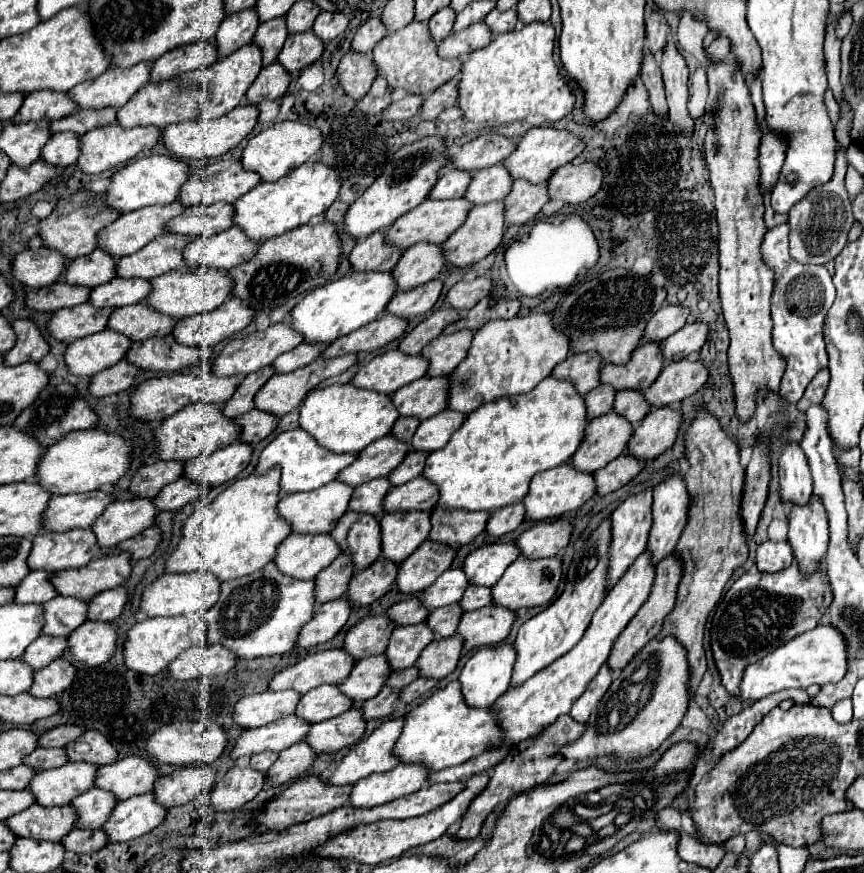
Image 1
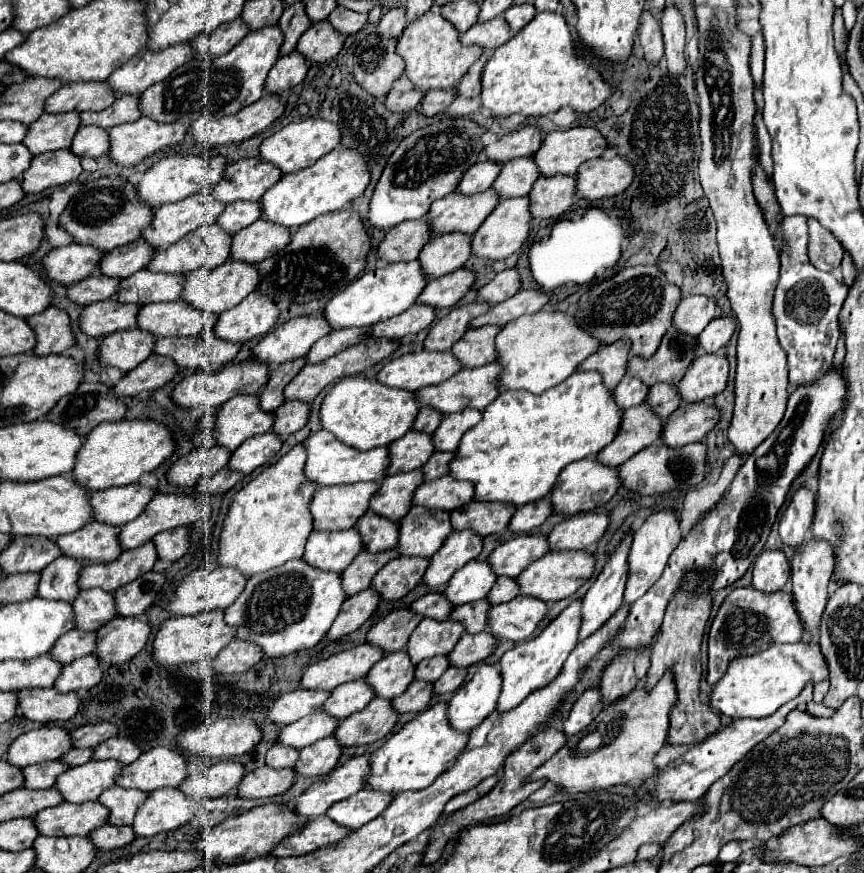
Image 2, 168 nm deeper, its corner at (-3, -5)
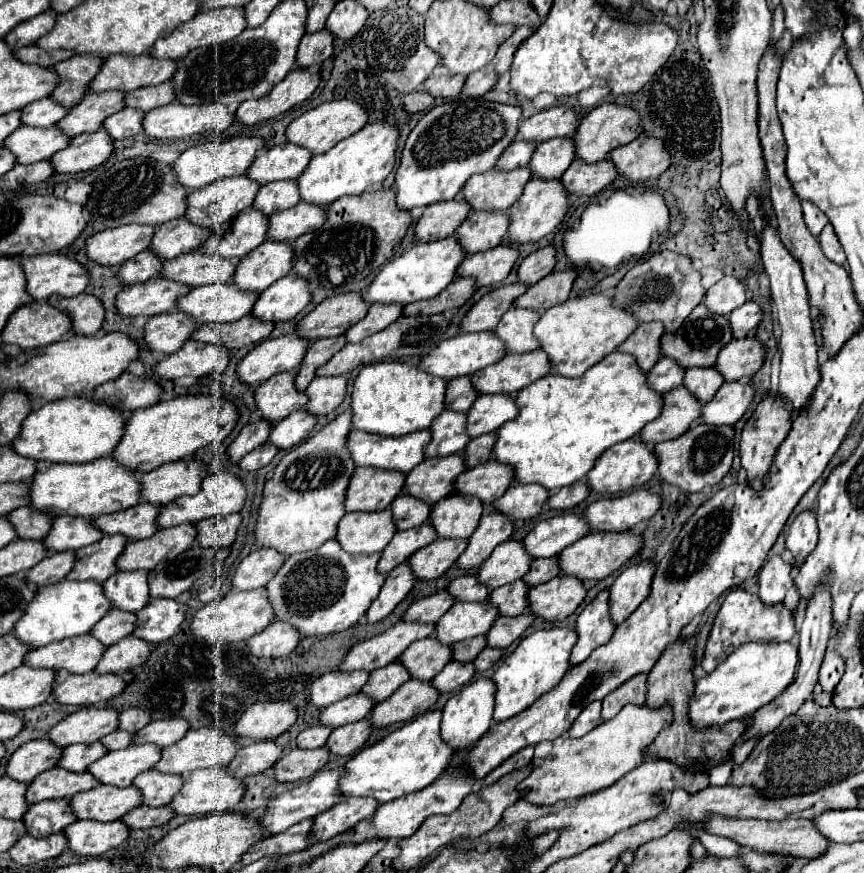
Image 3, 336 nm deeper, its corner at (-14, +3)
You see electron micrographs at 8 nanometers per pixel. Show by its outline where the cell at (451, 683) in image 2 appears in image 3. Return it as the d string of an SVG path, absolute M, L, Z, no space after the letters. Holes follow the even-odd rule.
M487 647L487 651L483 651L483 655L479 655L479 659L475 659L473 663L475 663L477 671L481 673L481 671L491 669L491 667L493 667L493 665L501 659L501 655L503 655L503 649L497 649L497 647Z

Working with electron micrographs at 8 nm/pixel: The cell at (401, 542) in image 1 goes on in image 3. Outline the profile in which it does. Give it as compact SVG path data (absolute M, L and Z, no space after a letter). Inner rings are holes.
M453 493L447 499L441 499L431 509L431 523L439 537L469 537L479 525L483 515L483 503L471 495Z

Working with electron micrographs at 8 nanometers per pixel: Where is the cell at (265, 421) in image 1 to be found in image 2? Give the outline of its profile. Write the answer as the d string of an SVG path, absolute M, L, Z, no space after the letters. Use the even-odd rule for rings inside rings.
M300 401L282 403L276 411L272 411L272 417L274 417L272 433L276 431L276 435L286 437L286 435L302 429L308 421L308 411L310 411L310 405L300 403Z

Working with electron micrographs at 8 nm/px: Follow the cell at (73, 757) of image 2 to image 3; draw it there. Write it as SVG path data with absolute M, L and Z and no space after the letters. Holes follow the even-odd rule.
M117 729L117 731L113 731L111 735L103 737L101 743L105 743L105 747L107 747L109 751L125 749L125 747L129 747L129 745L133 743L133 733L131 733L131 731L121 731L121 729Z

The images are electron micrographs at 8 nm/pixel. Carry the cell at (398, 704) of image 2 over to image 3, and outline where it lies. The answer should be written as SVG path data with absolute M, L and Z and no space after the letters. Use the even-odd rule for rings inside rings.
M451 661L435 679L435 687L441 693L455 691L463 685L467 685L475 677L475 665L473 663L461 663L461 661Z

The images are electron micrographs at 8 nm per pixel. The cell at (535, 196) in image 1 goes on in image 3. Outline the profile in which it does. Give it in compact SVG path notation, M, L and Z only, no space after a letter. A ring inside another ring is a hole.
M575 159L561 179L571 195L597 195L603 187L611 185L617 175L619 173L611 159L603 159L597 163Z

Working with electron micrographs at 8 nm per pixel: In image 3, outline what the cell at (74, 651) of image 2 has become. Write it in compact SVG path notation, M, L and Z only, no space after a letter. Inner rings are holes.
M111 609L95 625L95 631L91 631L91 635L95 635L99 641L103 641L107 645L113 645L113 643L121 641L123 637L129 637L135 631L135 625L137 625L137 615L135 613Z

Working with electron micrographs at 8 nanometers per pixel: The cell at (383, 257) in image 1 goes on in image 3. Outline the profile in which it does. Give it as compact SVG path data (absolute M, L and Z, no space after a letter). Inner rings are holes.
M455 199L429 205L415 227L417 241L431 241L453 235L457 227L467 219L469 211L471 205L467 201L455 201Z

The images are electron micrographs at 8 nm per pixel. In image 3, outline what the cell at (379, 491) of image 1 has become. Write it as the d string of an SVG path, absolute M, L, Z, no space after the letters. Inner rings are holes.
M463 451L449 457L425 459L423 463L419 463L419 467L407 473L403 493L415 495L433 505L453 493L453 483L465 469L467 465Z

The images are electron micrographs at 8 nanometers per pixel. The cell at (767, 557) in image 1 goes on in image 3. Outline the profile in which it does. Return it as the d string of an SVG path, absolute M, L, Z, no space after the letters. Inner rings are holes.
M775 555L763 565L759 573L759 589L757 589L761 603L765 605L783 603L787 591L793 587L791 569L793 569L791 563L783 561L779 555Z

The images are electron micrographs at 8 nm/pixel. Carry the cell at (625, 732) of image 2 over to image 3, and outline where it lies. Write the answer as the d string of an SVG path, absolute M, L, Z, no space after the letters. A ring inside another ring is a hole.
M623 707L613 719L603 721L595 727L595 731L587 733L581 739L555 739L553 751L543 759L539 767L535 767L527 779L519 783L519 791L523 799L545 807L555 805L563 799L577 799L579 795L589 795L591 791L601 791L603 787L611 787L615 779L633 771L643 761L643 747L659 735L659 731L667 725L667 711L647 711L647 707Z

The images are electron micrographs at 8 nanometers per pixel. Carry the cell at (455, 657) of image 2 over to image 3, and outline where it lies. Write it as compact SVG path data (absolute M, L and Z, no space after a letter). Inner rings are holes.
M531 611L517 615L517 617L499 617L495 627L491 627L491 631L487 633L489 647L507 649L515 639L519 639L533 625L535 619L537 617Z

